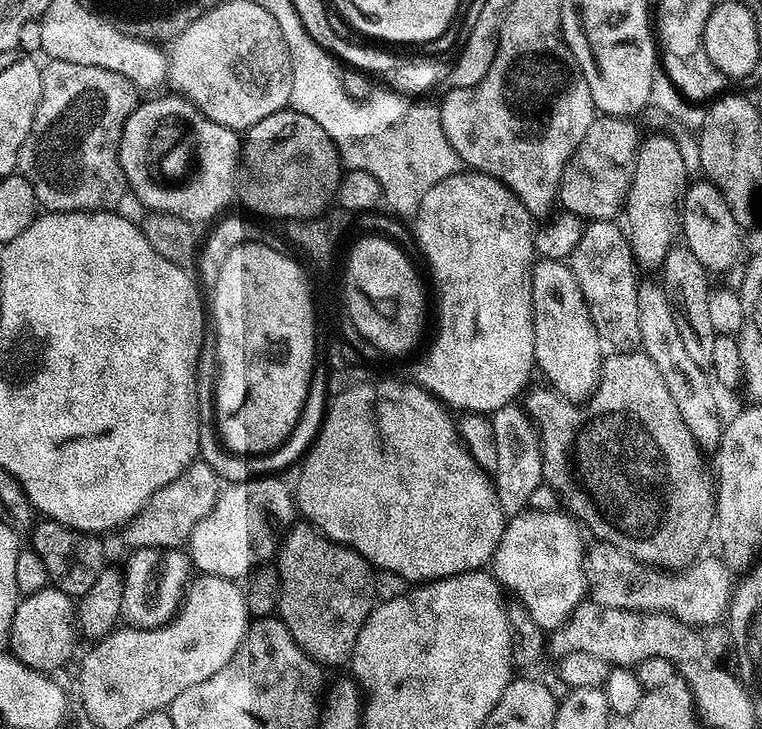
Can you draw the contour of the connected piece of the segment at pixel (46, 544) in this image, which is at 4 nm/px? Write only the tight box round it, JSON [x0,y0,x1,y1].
[30,518,106,598]

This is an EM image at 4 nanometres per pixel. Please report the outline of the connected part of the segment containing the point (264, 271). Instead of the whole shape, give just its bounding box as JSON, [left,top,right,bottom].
[210,242,312,456]

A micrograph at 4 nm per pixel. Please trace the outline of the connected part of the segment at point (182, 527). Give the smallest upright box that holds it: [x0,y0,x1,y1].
[122,458,222,549]

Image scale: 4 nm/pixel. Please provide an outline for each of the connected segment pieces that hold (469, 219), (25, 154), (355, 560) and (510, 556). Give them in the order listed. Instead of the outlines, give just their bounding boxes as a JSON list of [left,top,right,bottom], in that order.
[[414,170,536,414],[19,59,138,212],[274,522,377,666],[490,510,588,630]]

